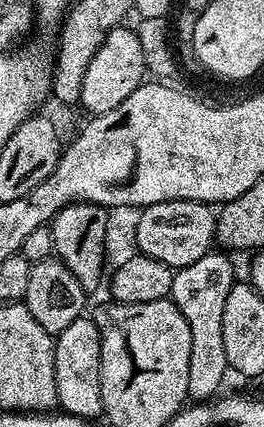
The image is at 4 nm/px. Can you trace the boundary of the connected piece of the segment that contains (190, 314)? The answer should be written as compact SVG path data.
M211 252L200 256L196 264L174 270L169 299L180 308L192 332L192 356L188 360L188 392L195 403L213 399L228 375L224 356L224 303L236 281L234 266L222 254Z

